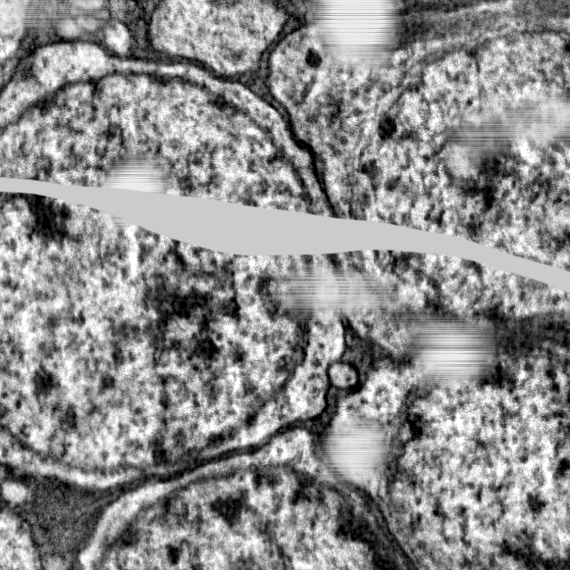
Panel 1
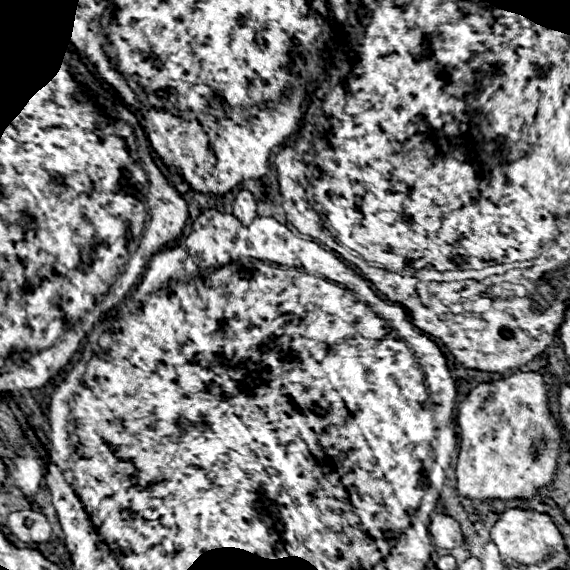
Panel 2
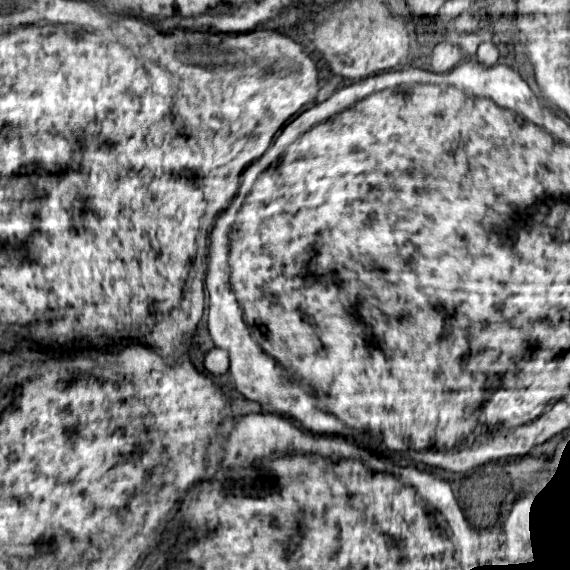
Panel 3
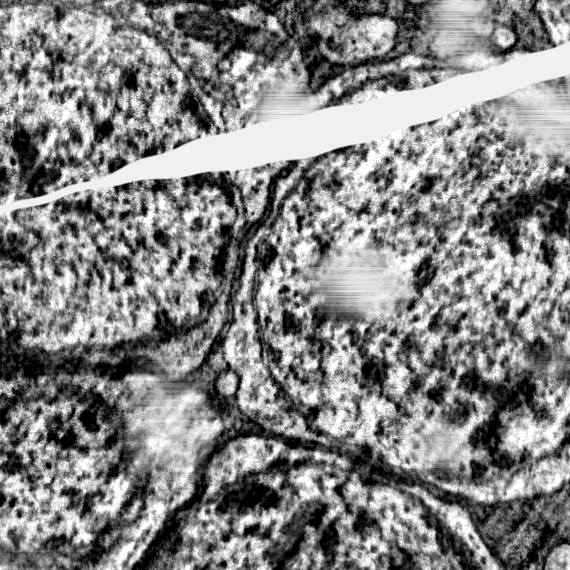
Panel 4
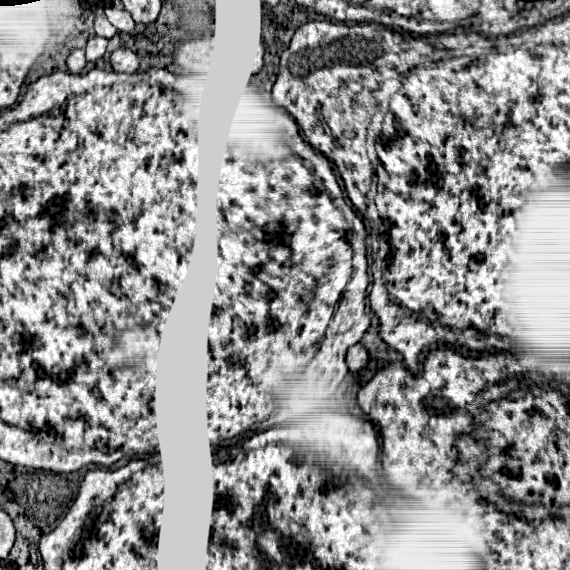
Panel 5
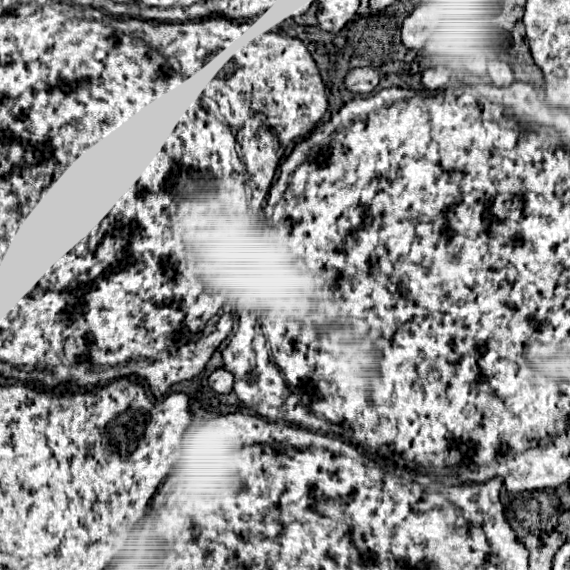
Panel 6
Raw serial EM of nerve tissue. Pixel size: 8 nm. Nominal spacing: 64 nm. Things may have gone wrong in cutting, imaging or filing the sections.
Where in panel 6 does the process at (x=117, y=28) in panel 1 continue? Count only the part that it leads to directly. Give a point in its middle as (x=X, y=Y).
(x=434, y=78)

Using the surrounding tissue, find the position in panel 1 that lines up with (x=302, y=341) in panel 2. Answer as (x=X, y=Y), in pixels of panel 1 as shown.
(x=243, y=274)

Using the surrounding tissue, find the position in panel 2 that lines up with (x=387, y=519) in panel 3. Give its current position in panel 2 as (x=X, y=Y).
(x=51, y=293)

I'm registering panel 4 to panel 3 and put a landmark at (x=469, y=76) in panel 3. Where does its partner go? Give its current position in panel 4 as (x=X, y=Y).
(x=483, y=59)

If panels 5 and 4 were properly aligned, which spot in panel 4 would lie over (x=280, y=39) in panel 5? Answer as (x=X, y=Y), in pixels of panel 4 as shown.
(x=300, y=26)

